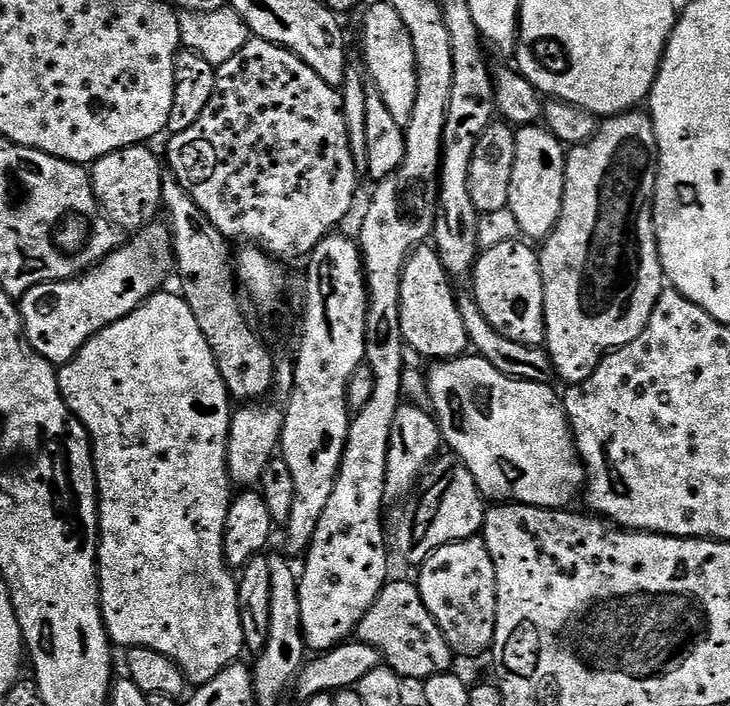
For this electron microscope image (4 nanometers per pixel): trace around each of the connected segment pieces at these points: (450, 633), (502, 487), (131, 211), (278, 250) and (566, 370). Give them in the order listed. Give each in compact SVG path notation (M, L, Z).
M483 539L456 540L434 550L419 565L418 572L422 602L426 602L426 610L430 610L453 653L457 657L485 655L496 633L496 575Z
M465 354L455 356L452 360L441 360L431 365L432 369L428 372L428 396L432 399L430 403L431 411L436 417L436 423L440 426L440 434L445 445L448 444L451 451L458 457L464 465L474 474L474 482L478 486L481 496L488 502L511 502L514 504L529 504L539 508L558 508L567 509L568 504L576 495L581 495L582 489L586 484L586 473L584 464L580 461L580 455L576 449L576 440L572 437L572 427L568 425L568 416L564 412L564 401L561 393L555 392L551 383L539 384L534 381L516 380L512 376L502 374L486 358L475 354Z
M135 144L122 150L114 150L114 154L106 154L90 165L96 201L117 229L124 231L125 228L128 234L135 234L141 228L148 227L159 217L156 215L159 212L161 215L162 212L162 182L166 172L162 167L161 157L159 160L150 149L151 147Z
M255 38L248 39L246 46L242 46L242 50L238 50L238 54L234 54L234 58L230 58L230 62L217 67L214 94L210 98L206 110L202 110L198 122L194 122L194 126L190 126L190 130L175 133L171 139L172 141L168 144L168 160L166 156L167 167L170 169L171 175L175 176L179 184L186 190L186 194L190 194L190 198L194 198L194 202L198 202L202 214L206 214L206 218L210 218L210 222L214 222L214 226L218 226L218 230L223 236L227 236L229 241L236 242L236 239L240 239L244 240L240 242L251 242L281 262L296 260L299 256L311 257L318 242L322 242L322 238L333 235L339 229L336 227L352 212L352 203L356 200L358 169L350 150L344 100L340 97L337 89L322 82L322 78L318 78L318 74L314 70L310 70L310 66L306 66L304 59L295 56L290 49L284 48L280 44Z
M644 110L607 117L594 138L567 153L564 165L562 214L556 229L539 249L544 279L544 335L546 351L565 385L582 383L616 349L634 342L646 330L658 298L666 290L664 267L656 241L652 203L656 197L658 142L651 115Z

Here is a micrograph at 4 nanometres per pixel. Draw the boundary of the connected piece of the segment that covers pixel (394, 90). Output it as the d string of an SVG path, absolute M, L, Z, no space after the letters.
M387 2L370 5L368 13L364 16L362 64L371 83L378 86L378 94L382 94L382 102L386 102L386 110L390 110L394 122L398 122L398 126L407 128L410 114L414 114L414 98L416 97L414 46L410 42L410 34L402 18L398 18L398 10L391 8Z

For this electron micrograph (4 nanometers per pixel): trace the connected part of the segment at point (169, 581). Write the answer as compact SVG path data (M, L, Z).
M161 290L155 296L144 301L144 303L132 311L126 318L106 326L94 338L90 338L84 349L77 354L70 363L63 365L59 369L60 392L64 395L64 401L68 403L68 409L84 423L84 428L88 431L88 439L92 441L92 465L96 468L96 494L98 497L98 507L100 509L100 546L98 549L98 563L100 565L100 613L104 615L104 628L108 631L109 637L124 636L125 645L128 648L149 648L158 650L166 654L179 668L184 671L184 679L189 685L199 686L210 682L223 668L237 663L241 659L240 652L245 651L244 635L242 634L242 618L240 617L240 607L238 606L238 580L233 569L229 568L224 557L224 531L226 530L226 514L232 505L234 495L234 485L228 476L228 431L234 411L234 401L228 395L226 382L222 382L222 374L216 365L214 354L210 350L210 342L206 342L206 334L202 334L202 326L198 326L198 318L194 318L194 310L184 301L183 295L175 291Z

